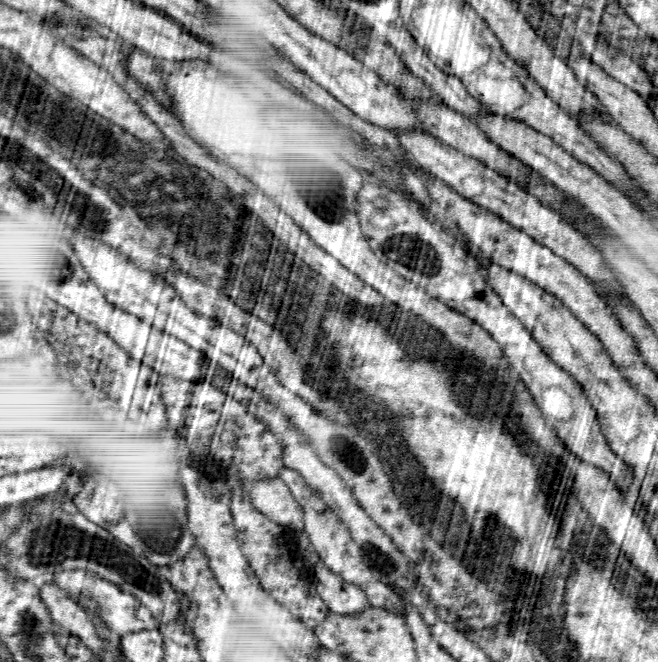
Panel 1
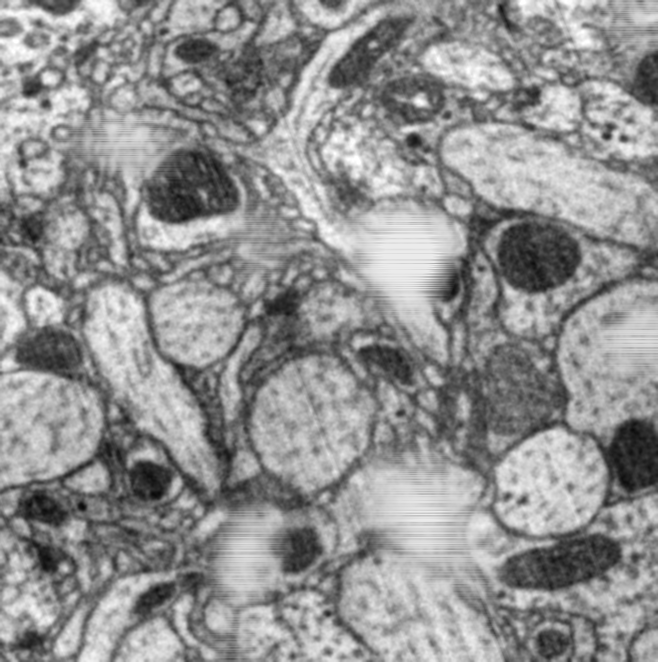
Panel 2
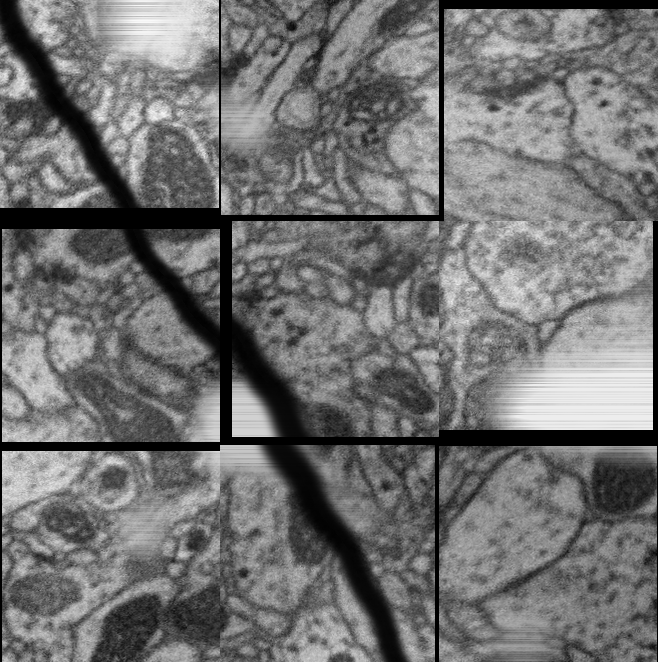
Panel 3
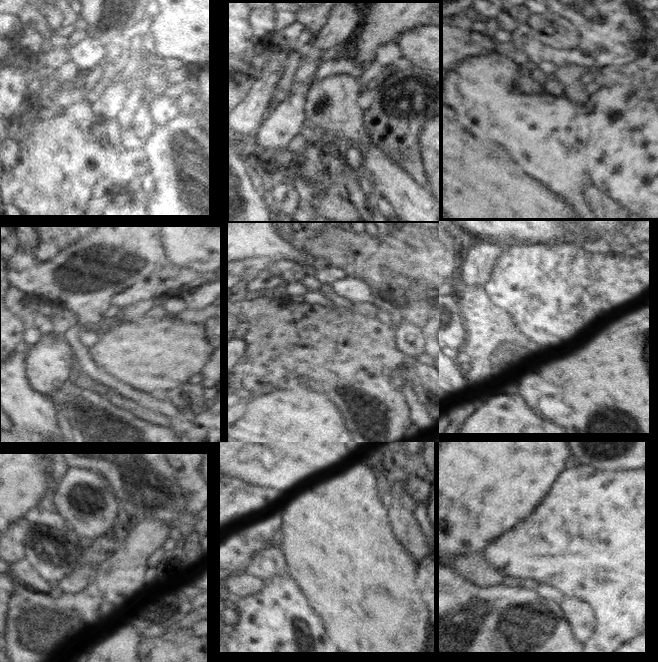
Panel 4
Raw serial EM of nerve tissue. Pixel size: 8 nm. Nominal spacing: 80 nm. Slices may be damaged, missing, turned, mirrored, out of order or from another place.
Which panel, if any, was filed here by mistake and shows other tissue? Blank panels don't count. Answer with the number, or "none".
1

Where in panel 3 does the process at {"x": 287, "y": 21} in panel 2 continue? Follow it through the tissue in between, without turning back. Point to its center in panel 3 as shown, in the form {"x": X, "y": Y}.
{"x": 252, "y": 76}

